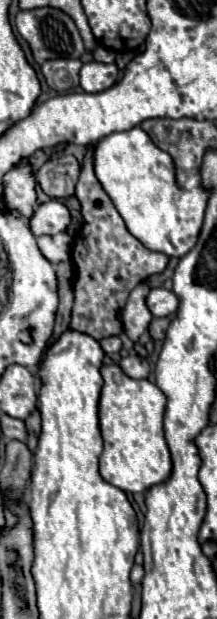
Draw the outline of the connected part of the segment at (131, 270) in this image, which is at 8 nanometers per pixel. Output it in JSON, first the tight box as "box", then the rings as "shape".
{"box":[70,146,168,340],"shape":[[[88,146],[88,152],[82,160],[82,174],[76,186],[76,198],[82,206],[84,228],[72,246],[72,260],[76,264],[76,300],[72,308],[70,328],[82,330],[96,340],[120,336],[124,332],[120,312],[126,304],[128,294],[148,276],[160,274],[168,264],[168,256],[146,250],[128,232],[122,216],[118,214],[110,196],[104,192],[102,184],[94,174],[94,146]]]}

